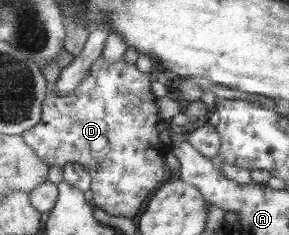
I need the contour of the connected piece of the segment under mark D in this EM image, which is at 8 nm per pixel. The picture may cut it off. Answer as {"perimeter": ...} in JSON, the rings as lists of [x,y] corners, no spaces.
{"perimeter":[[[102,57],[75,92],[62,95],[57,92],[56,84],[51,84],[49,97],[44,102],[44,119],[24,133],[26,142],[50,165],[59,165],[63,169],[70,163],[85,165],[94,179],[94,205],[110,216],[135,218],[135,213],[139,213],[147,195],[173,178],[174,173],[168,169],[164,160],[169,145],[159,141],[159,114],[155,95],[151,93],[151,79],[149,74],[143,75],[135,63],[127,63],[124,59],[111,63]]]}

